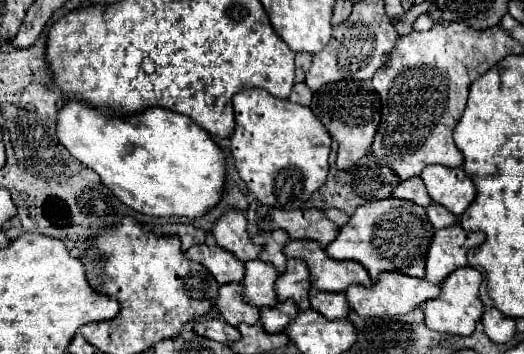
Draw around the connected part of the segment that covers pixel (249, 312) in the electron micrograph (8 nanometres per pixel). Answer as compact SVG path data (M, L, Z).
M228 284L220 286L220 296L216 300L216 306L222 314L222 318L232 324L256 324L260 320L260 310L244 302L244 288L242 284Z

